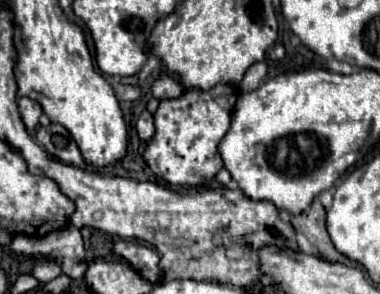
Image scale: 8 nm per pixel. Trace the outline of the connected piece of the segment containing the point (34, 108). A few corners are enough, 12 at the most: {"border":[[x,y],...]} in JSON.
{"border":[[19,98],[27,130],[35,132],[43,108],[31,98]]}

